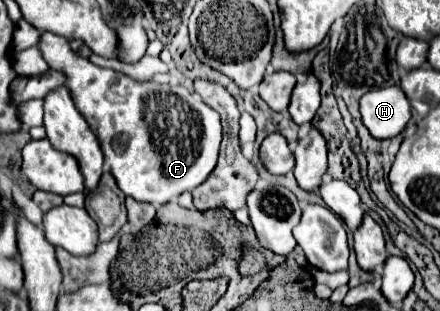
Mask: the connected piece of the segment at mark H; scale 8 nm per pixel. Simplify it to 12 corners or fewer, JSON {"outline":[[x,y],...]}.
{"outline":[[401,86],[361,98],[363,124],[393,138],[411,118]]}

